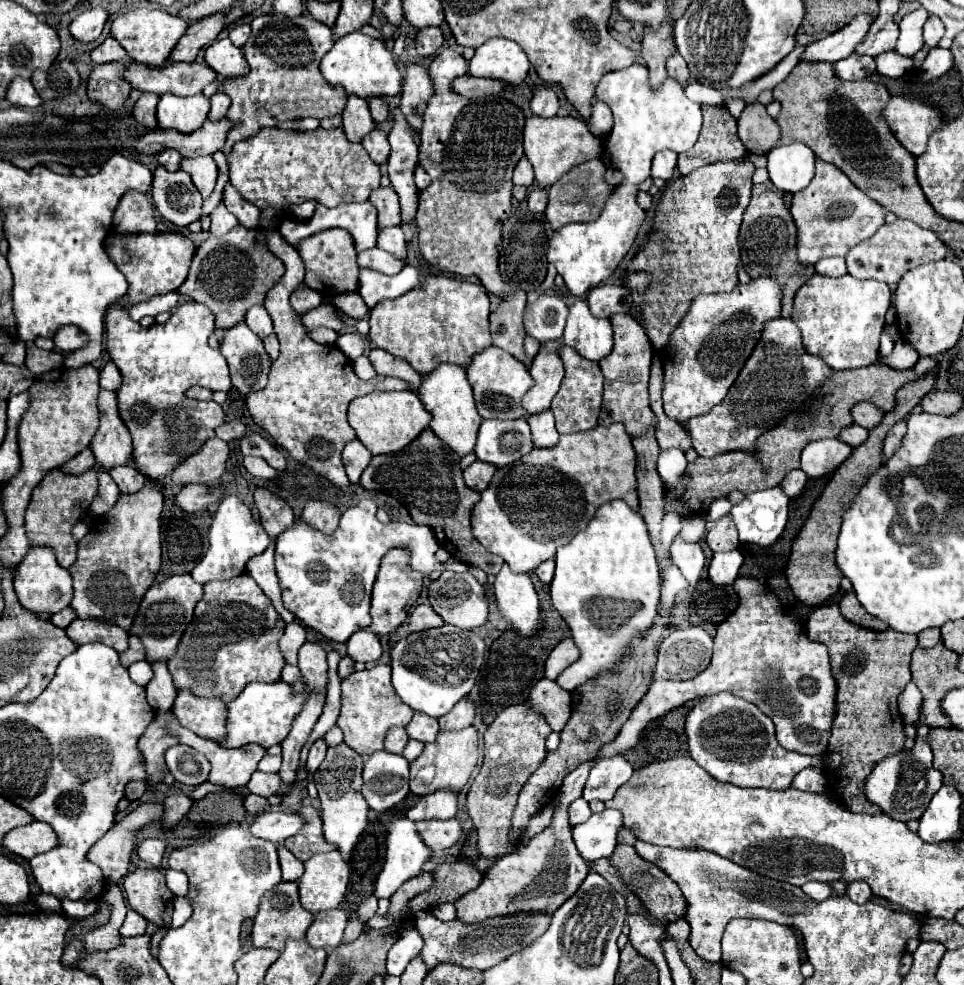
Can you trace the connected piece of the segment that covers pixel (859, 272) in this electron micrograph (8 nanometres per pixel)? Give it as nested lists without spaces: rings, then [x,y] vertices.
[[[898,219],[896,223],[882,225],[870,239],[858,243],[852,251],[846,255],[848,273],[856,279],[876,279],[882,283],[888,283],[892,289],[898,285],[902,275],[918,265],[932,263],[946,257],[948,247],[938,239],[934,231],[922,229],[914,221]]]

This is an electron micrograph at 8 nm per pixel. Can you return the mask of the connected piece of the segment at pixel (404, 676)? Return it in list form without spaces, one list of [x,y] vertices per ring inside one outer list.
[[[452,625],[410,633],[392,649],[392,685],[398,697],[414,711],[442,717],[474,687],[484,651],[484,641],[476,633]]]

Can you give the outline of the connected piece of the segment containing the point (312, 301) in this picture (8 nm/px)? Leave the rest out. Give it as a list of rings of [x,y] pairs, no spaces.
[[[304,287],[304,289],[296,289],[292,295],[290,295],[290,307],[296,311],[296,313],[306,313],[314,307],[318,307],[322,303],[322,297],[320,293],[316,293],[314,289],[310,287]]]

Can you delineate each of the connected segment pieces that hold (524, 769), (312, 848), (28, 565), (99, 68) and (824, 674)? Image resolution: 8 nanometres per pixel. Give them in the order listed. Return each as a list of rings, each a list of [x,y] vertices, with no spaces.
[[[528,703],[506,707],[484,733],[484,765],[478,777],[472,781],[468,793],[468,813],[478,833],[478,851],[482,857],[500,859],[516,849],[510,841],[512,813],[518,793],[528,777],[538,769],[546,757],[546,737],[552,733],[540,713],[528,709]]]
[[[302,807],[300,817],[306,821],[304,827],[290,839],[286,839],[286,847],[300,859],[308,861],[312,855],[322,851],[332,851],[336,845],[328,843],[322,835],[322,819],[316,807]]]
[[[46,545],[28,549],[26,557],[16,567],[14,589],[16,589],[20,605],[34,611],[34,613],[50,613],[50,615],[54,615],[54,613],[62,611],[64,607],[68,607],[70,601],[72,601],[72,577],[70,577],[70,571],[58,565],[54,551],[50,547],[46,547]]]
[[[120,63],[94,65],[88,79],[90,101],[102,103],[108,111],[118,111],[132,91],[130,83],[122,77],[122,71],[124,65]]]
[[[738,577],[734,589],[740,597],[738,609],[718,625],[714,637],[714,657],[710,665],[690,681],[664,681],[656,679],[630,719],[624,723],[620,735],[606,745],[598,757],[618,755],[632,749],[642,729],[656,717],[668,711],[720,691],[736,693],[746,701],[752,701],[764,711],[776,725],[776,737],[788,751],[804,755],[822,755],[828,749],[832,731],[832,719],[836,715],[836,681],[830,671],[830,653],[820,641],[808,639],[806,631],[798,623],[798,617],[786,613],[778,597],[756,579]]]

